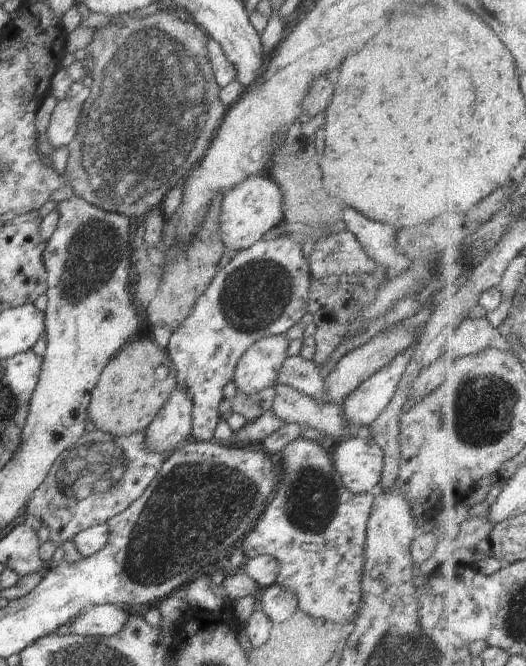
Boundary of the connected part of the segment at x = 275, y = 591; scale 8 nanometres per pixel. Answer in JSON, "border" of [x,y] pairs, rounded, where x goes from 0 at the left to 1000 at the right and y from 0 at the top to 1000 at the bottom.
{"border":[[[529,877],[511,880],[496,898],[498,919],[517,934],[540,934],[551,928],[567,913],[563,892],[555,886],[544,886]]]}

